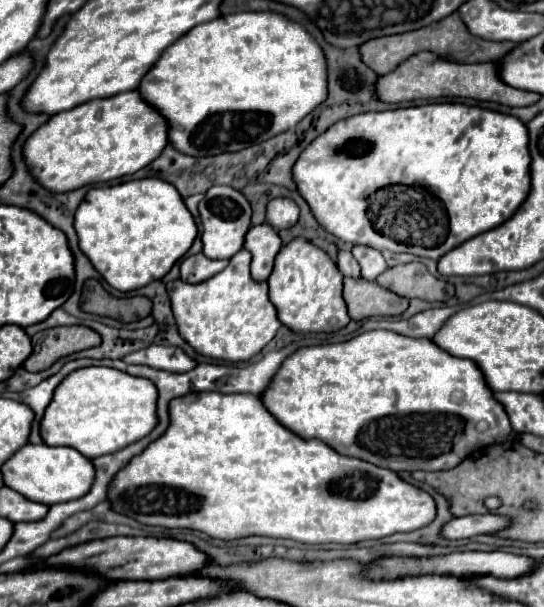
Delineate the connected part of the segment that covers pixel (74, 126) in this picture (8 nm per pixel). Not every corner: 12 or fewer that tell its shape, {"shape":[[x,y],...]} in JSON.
{"shape":[[139,90],[51,116],[27,140],[41,186],[135,174],[169,144]]}

